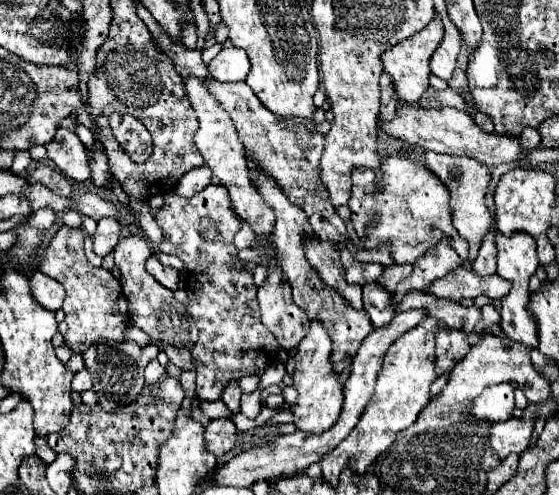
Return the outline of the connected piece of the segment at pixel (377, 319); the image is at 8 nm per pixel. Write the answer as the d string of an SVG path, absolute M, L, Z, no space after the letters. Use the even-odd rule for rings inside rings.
M369 283L363 287L363 309L371 317L375 329L395 317L391 293L387 289L381 289L377 283Z

